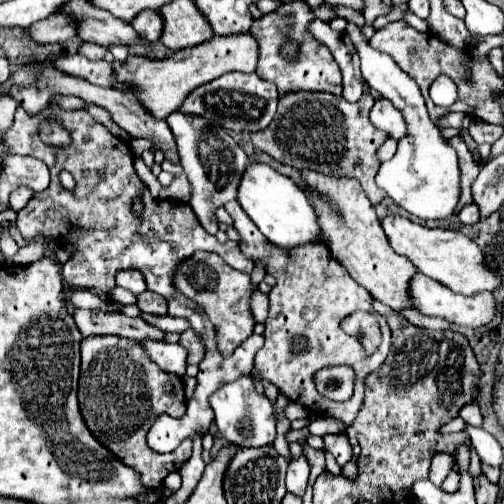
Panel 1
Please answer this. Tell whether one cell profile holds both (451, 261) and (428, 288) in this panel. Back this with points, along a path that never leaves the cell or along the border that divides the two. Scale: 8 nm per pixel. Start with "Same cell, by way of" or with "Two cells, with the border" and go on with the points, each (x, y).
Two cells, with the border (418, 272), (431, 277), (431, 279), (435, 279), (435, 281), (439, 281), (439, 283), (443, 283), (451, 291), (460, 294)

